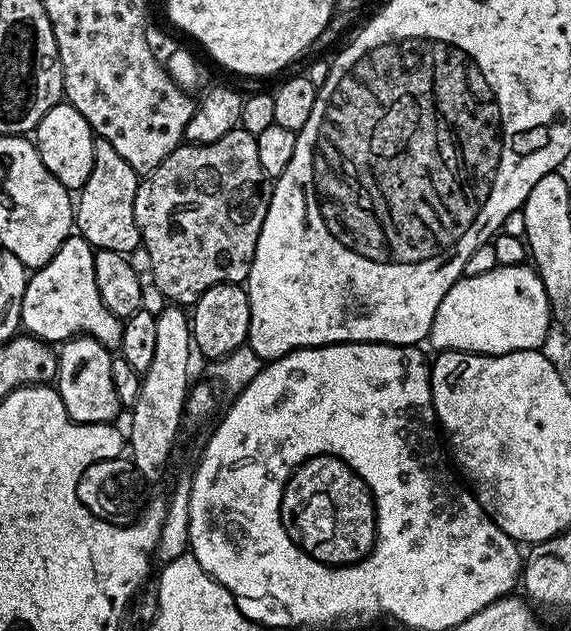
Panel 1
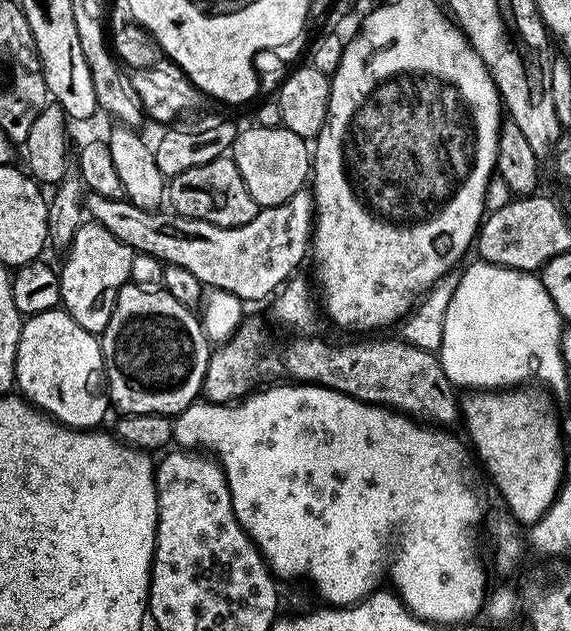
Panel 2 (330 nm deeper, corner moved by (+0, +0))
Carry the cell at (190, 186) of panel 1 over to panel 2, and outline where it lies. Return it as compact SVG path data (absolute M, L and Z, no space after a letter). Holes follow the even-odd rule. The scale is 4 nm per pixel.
M227 155L171 177L166 196L170 202L172 199L175 215L189 216L223 228L242 226L253 220L258 211L254 198L250 198L250 190L246 190L246 182L242 182L242 174L238 174L238 166Z

